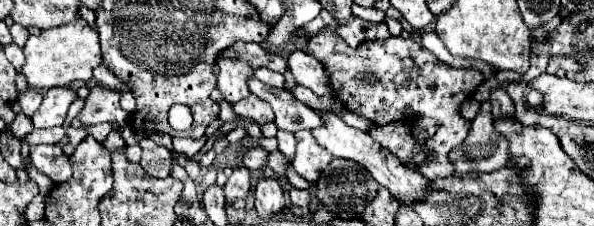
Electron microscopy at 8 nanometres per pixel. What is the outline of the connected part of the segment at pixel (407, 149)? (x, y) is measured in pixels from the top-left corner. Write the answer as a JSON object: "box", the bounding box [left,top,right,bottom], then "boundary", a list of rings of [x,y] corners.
{"box":[369,122,425,168],"boundary":[[[401,122],[385,124],[381,128],[373,124],[371,130],[369,130],[369,134],[375,142],[385,146],[385,150],[389,150],[393,156],[397,156],[405,166],[413,168],[413,164],[425,160],[425,154],[417,152],[417,146],[415,146],[413,138],[405,132],[409,132],[409,130]]]}

